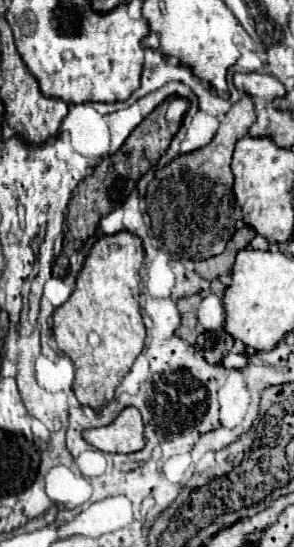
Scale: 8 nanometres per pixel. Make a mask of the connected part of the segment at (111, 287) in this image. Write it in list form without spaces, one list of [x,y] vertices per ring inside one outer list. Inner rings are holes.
[[[120,231],[112,237],[102,237],[94,243],[90,249],[86,263],[78,275],[76,289],[70,295],[70,299],[54,311],[54,339],[58,345],[58,351],[72,359],[76,367],[76,379],[74,379],[74,395],[80,401],[80,405],[88,405],[92,409],[102,409],[114,399],[116,387],[122,383],[126,373],[130,371],[132,363],[140,355],[144,347],[146,327],[142,323],[140,315],[140,269],[144,263],[144,249],[138,235],[130,231]],[[96,335],[96,341],[92,343],[90,337]]]

